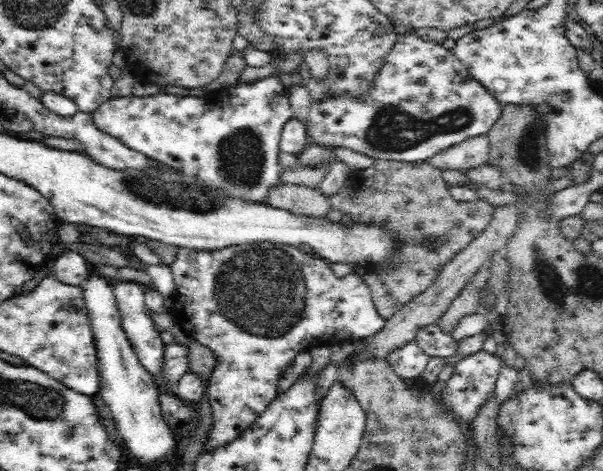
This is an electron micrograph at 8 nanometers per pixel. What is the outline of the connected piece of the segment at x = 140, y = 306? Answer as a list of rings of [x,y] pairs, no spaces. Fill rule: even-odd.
[[[123,281],[116,284],[114,287],[114,294],[118,303],[118,308],[121,314],[121,321],[126,336],[135,350],[138,359],[144,369],[152,375],[154,383],[157,387],[161,386],[163,382],[163,365],[164,365],[164,348],[165,344],[162,342],[160,332],[156,330],[153,320],[147,313],[147,307],[144,303],[144,293],[146,287],[136,281]]]

